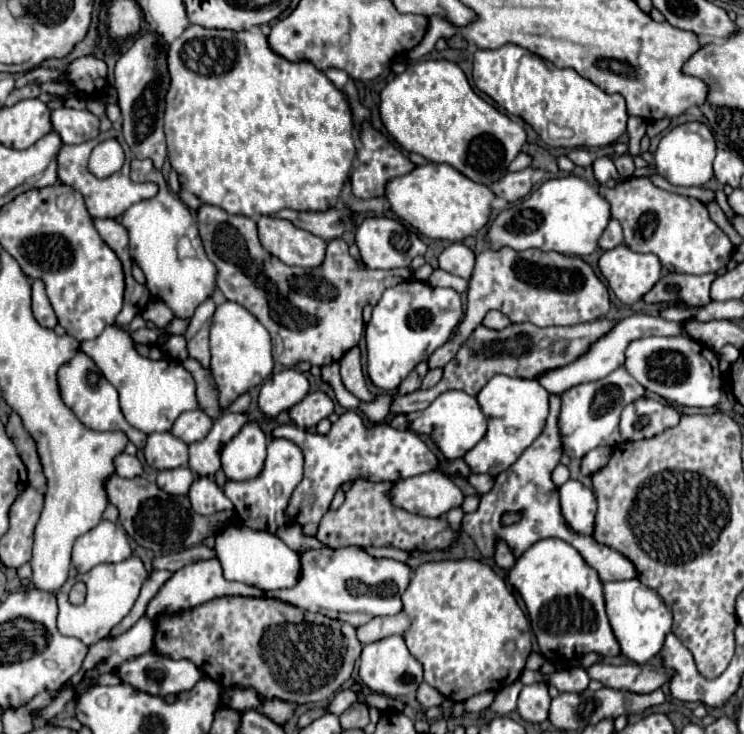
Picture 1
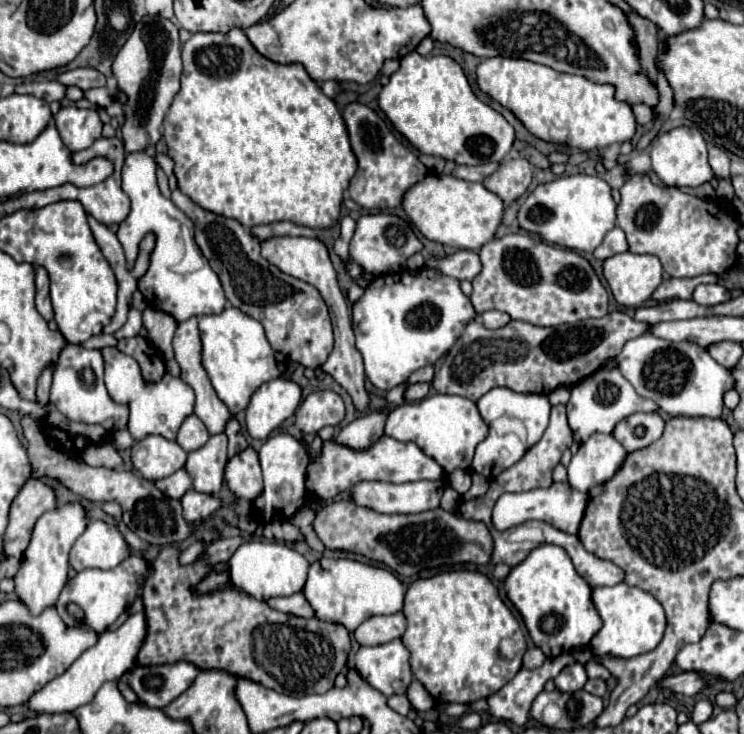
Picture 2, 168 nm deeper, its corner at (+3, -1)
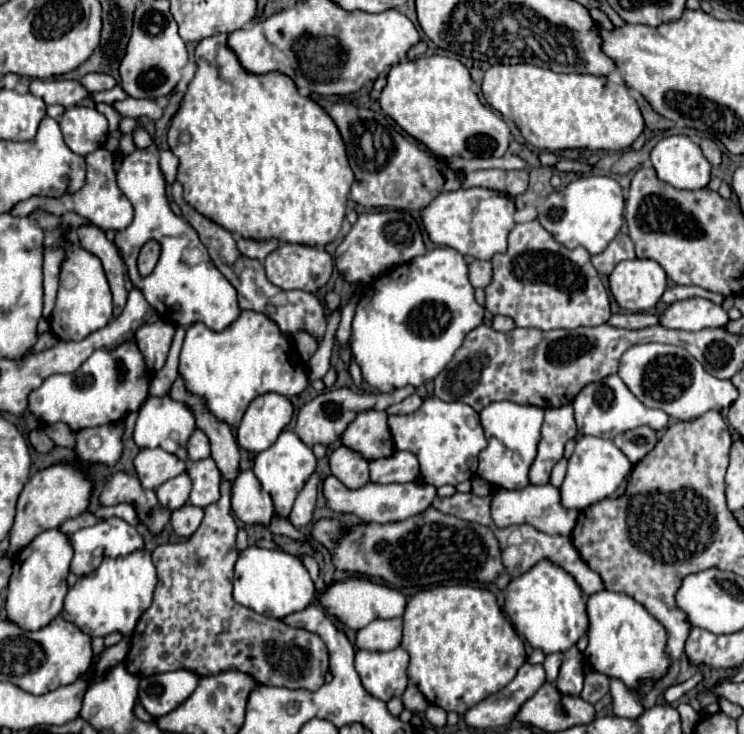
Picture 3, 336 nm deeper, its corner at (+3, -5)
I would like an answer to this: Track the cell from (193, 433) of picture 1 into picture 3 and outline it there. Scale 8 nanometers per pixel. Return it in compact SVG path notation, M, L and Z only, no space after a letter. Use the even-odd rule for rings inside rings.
M196 429L188 439L188 457L190 461L200 461L206 459L208 455L210 455L210 441L200 429Z

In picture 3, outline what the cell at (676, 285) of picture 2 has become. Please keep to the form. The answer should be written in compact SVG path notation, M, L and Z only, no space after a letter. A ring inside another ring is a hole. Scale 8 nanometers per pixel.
M674 285L674 287L668 287L662 295L662 301L666 305L672 305L674 301L680 301L680 299L690 299L690 297L706 297L714 303L722 303L722 295L720 293L712 293L708 289L702 289L702 287L686 287L686 285Z

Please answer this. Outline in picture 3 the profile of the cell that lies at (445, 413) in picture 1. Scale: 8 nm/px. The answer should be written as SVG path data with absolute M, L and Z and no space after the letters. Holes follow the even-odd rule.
M438 397L424 399L422 407L408 415L390 415L388 427L396 449L412 451L420 461L420 483L434 487L458 485L476 475L478 453L486 447L486 437L478 413L462 401L442 401Z

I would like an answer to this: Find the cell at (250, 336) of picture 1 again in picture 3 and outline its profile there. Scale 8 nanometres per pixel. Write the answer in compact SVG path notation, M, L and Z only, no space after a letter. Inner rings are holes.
M242 311L224 331L212 331L204 323L194 323L186 329L180 353L180 375L186 381L186 389L206 399L214 417L236 429L254 397L268 391L292 397L306 389L306 369L302 361L294 357L292 349L292 341L282 335L268 317Z

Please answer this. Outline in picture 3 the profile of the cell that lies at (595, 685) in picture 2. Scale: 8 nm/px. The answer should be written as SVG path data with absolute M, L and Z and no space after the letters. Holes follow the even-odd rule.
M592 671L590 675L586 675L586 681L584 681L584 689L580 693L580 697L584 701L590 701L590 703L598 703L604 695L608 693L608 677L598 673L598 671Z

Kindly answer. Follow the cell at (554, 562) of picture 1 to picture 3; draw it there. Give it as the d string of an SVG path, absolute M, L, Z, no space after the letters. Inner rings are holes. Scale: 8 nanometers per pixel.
M550 559L538 561L530 571L512 579L506 587L504 611L514 623L516 631L526 637L534 649L548 653L568 651L588 631L586 601L580 585L560 565Z

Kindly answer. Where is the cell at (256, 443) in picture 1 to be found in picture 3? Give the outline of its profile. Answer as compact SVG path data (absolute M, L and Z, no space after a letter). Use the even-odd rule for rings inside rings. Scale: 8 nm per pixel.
M252 469L240 471L232 485L232 511L248 525L266 525L274 517L274 505L268 493L264 493L260 481Z

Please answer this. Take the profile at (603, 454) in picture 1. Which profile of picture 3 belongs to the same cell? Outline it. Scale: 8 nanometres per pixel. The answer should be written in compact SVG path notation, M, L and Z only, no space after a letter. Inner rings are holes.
M584 435L576 443L574 455L568 459L568 473L566 473L566 479L560 487L562 505L568 507L568 509L586 509L592 503L598 503L600 499L606 499L608 495L612 495L618 489L618 485L626 479L630 469L632 469L632 463L614 445L612 439Z

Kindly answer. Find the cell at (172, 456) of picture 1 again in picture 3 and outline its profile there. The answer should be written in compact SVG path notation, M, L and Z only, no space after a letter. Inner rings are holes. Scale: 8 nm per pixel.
M156 447L156 449L142 449L134 459L134 467L140 477L140 483L146 489L156 489L164 481L184 473L186 461Z

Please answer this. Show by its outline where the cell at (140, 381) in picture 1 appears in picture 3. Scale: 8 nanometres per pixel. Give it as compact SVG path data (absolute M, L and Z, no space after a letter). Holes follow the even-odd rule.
M170 395L164 397L148 397L146 403L142 405L138 419L136 419L136 427L134 427L134 443L138 447L162 447L168 453L174 453L182 459L188 459L186 453L186 441L190 437L190 433L196 429L196 421L192 411L188 409L188 405L184 405L182 401L174 401Z

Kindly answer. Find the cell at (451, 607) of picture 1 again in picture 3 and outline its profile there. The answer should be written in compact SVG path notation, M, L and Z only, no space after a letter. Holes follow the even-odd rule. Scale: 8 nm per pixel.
M440 585L412 595L404 611L402 647L410 655L408 679L424 693L432 705L456 713L466 713L482 699L504 689L516 677L518 669L526 663L524 643L516 635L512 623L500 611L496 597L488 589L470 585Z

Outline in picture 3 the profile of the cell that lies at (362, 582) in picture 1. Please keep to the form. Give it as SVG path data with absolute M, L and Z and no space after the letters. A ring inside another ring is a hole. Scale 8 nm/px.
M348 577L342 581L334 581L332 585L326 585L324 589L318 591L318 601L322 603L328 615L334 615L340 623L344 623L348 629L354 631L366 627L370 621L378 617L386 617L386 619L400 617L406 607L406 597L400 591L360 577Z

